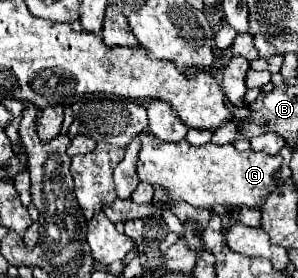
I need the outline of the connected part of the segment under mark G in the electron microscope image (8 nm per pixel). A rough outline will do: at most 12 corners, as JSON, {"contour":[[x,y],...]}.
{"contour":[[161,143],[137,175],[193,207],[261,209],[281,155]]}

